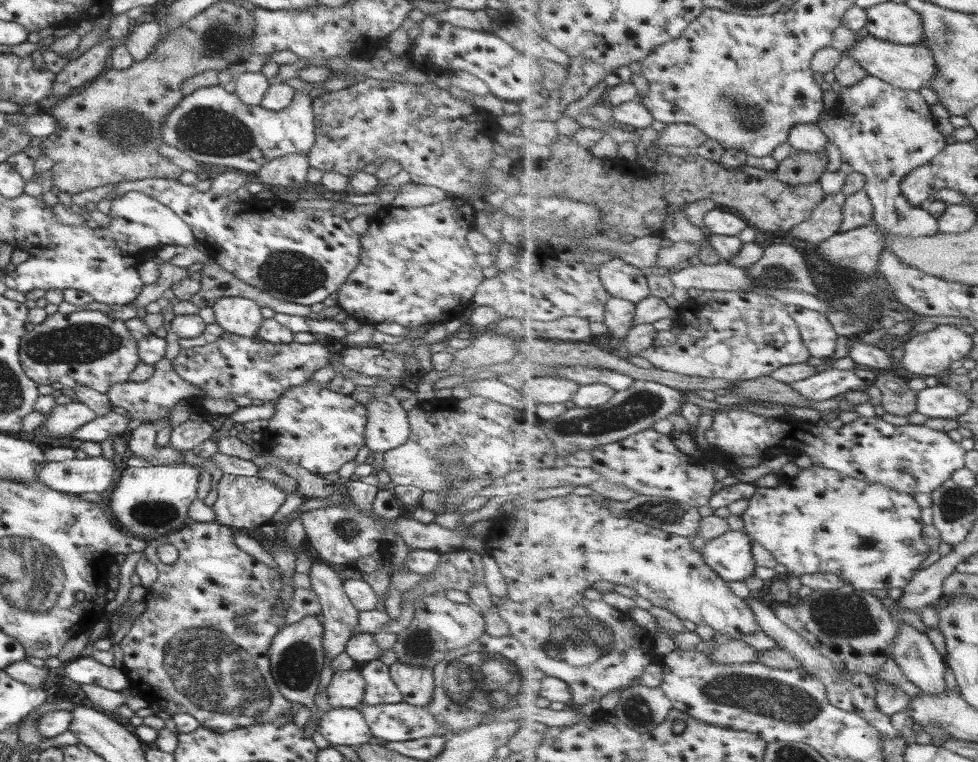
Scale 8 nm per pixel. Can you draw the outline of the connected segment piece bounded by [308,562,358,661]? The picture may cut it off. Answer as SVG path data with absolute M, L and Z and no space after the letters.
M312 562L308 577L310 578L310 590L317 596L319 605L321 606L320 614L323 634L321 637L321 646L324 652L324 659L331 661L338 654L344 652L344 646L347 640L351 638L353 631L358 626L358 610L351 606L351 602L345 596L342 588L342 580L337 575L337 568L323 564L315 564Z

